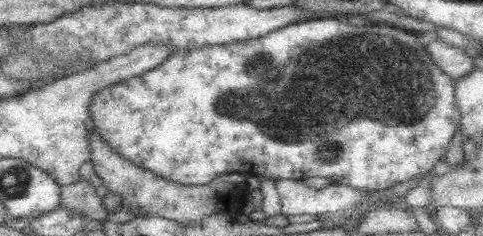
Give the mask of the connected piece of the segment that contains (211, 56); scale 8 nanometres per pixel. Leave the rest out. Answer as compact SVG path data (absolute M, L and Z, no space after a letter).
M325 18L325 20L297 22L259 38L191 49L181 48L159 66L143 74L123 78L119 82L109 82L107 86L101 86L97 92L93 92L87 102L88 117L93 121L90 129L123 158L175 182L207 184L219 175L243 173L246 176L264 176L265 179L305 179L309 176L317 176L326 178L330 183L341 183L362 192L385 190L395 184L413 180L417 176L425 176L425 174L430 174L427 175L428 177L432 176L435 164L445 160L451 148L453 136L457 134L457 128L460 128L460 106L455 96L456 80L436 65L428 48L419 44L417 34L406 30L400 24L389 25L381 22L369 24L367 22L366 26L353 26L345 20L339 22L335 18Z

